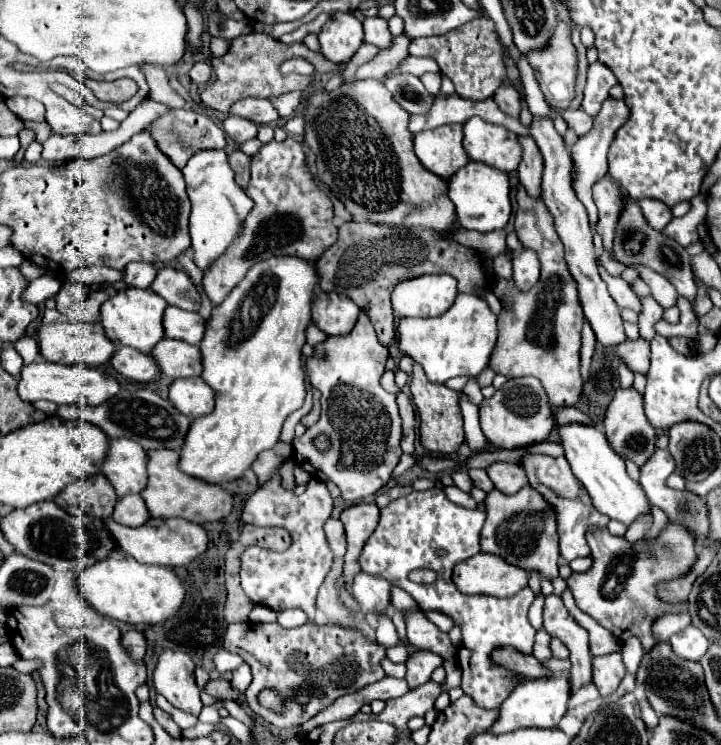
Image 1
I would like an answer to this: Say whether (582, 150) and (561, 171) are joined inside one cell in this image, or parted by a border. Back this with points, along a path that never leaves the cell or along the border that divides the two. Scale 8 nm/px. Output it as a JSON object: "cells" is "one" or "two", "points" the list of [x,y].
{"cells":"two","points":[[569,147],[574,167],[571,183],[576,196],[585,206],[590,226],[594,230]]}

